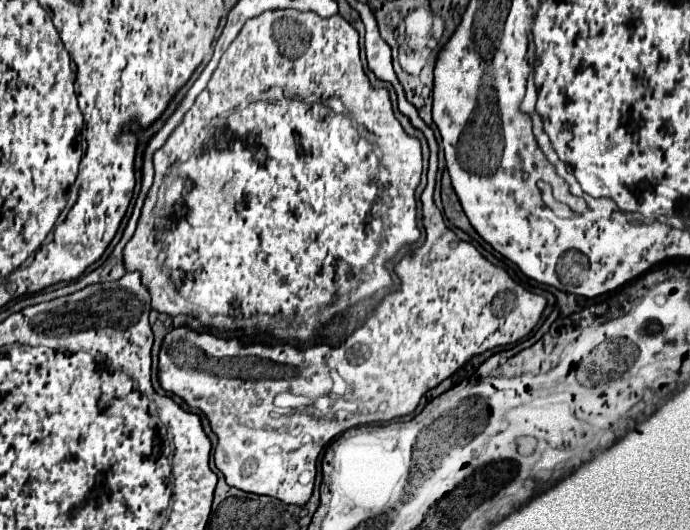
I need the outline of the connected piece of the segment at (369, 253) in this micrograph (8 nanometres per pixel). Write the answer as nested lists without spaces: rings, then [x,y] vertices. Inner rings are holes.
[[[278,9],[278,11],[264,11],[262,15],[258,15],[254,19],[248,19],[244,23],[242,31],[238,33],[238,37],[224,51],[216,71],[212,73],[212,79],[208,81],[208,87],[196,97],[194,105],[184,115],[182,123],[172,131],[172,135],[166,139],[166,143],[154,153],[156,175],[154,175],[152,191],[158,191],[158,187],[162,185],[164,173],[176,161],[186,161],[186,163],[178,163],[178,167],[176,167],[178,173],[168,183],[168,189],[166,189],[166,195],[168,195],[166,201],[168,203],[162,207],[160,213],[152,213],[154,215],[152,227],[150,229],[140,229],[128,241],[128,245],[124,247],[124,269],[126,271],[138,271],[142,275],[142,283],[148,287],[150,297],[152,297],[152,309],[156,309],[164,315],[170,315],[170,317],[200,315],[202,311],[206,311],[208,315],[216,315],[216,327],[214,329],[242,331],[242,335],[252,335],[252,315],[268,315],[270,319],[274,319],[278,323],[294,325],[294,321],[298,317],[302,317],[304,311],[308,311],[312,307],[330,307],[340,297],[340,303],[332,305],[332,309],[336,311],[334,313],[334,317],[336,317],[336,315],[348,311],[358,301],[370,299],[378,289],[392,287],[394,281],[392,281],[392,277],[386,269],[386,263],[390,263],[390,259],[398,251],[402,251],[406,247],[412,247],[420,239],[420,229],[418,229],[418,219],[416,219],[416,197],[414,197],[414,191],[416,191],[416,187],[420,183],[420,175],[422,175],[422,147],[420,147],[420,141],[416,137],[408,135],[402,129],[400,121],[394,117],[388,89],[370,85],[370,79],[366,77],[366,73],[362,69],[362,61],[360,61],[358,31],[342,15],[322,19],[322,17],[318,17],[316,13],[310,13],[310,11],[300,13],[296,9]],[[272,85],[280,85],[286,93],[290,93],[294,97],[282,95],[282,99],[276,99],[276,101],[254,101],[256,95],[270,89]],[[308,95],[316,95],[320,99],[340,95],[342,103],[344,103],[344,109],[356,119],[356,123],[366,125],[366,137],[362,137],[358,125],[354,123],[354,119],[350,119],[350,115],[336,113],[332,107],[324,105],[324,101],[306,103],[304,99],[298,99],[298,97],[308,97]],[[232,107],[238,107],[238,109],[230,111],[230,115],[224,119],[222,133],[214,139],[208,139],[202,145],[200,151],[194,151],[196,145],[200,143],[200,137],[202,137],[200,133],[208,125],[208,121],[212,117],[232,109]],[[338,271],[342,271],[342,275],[350,275],[354,271],[350,277],[340,279],[340,291],[338,291]]]

